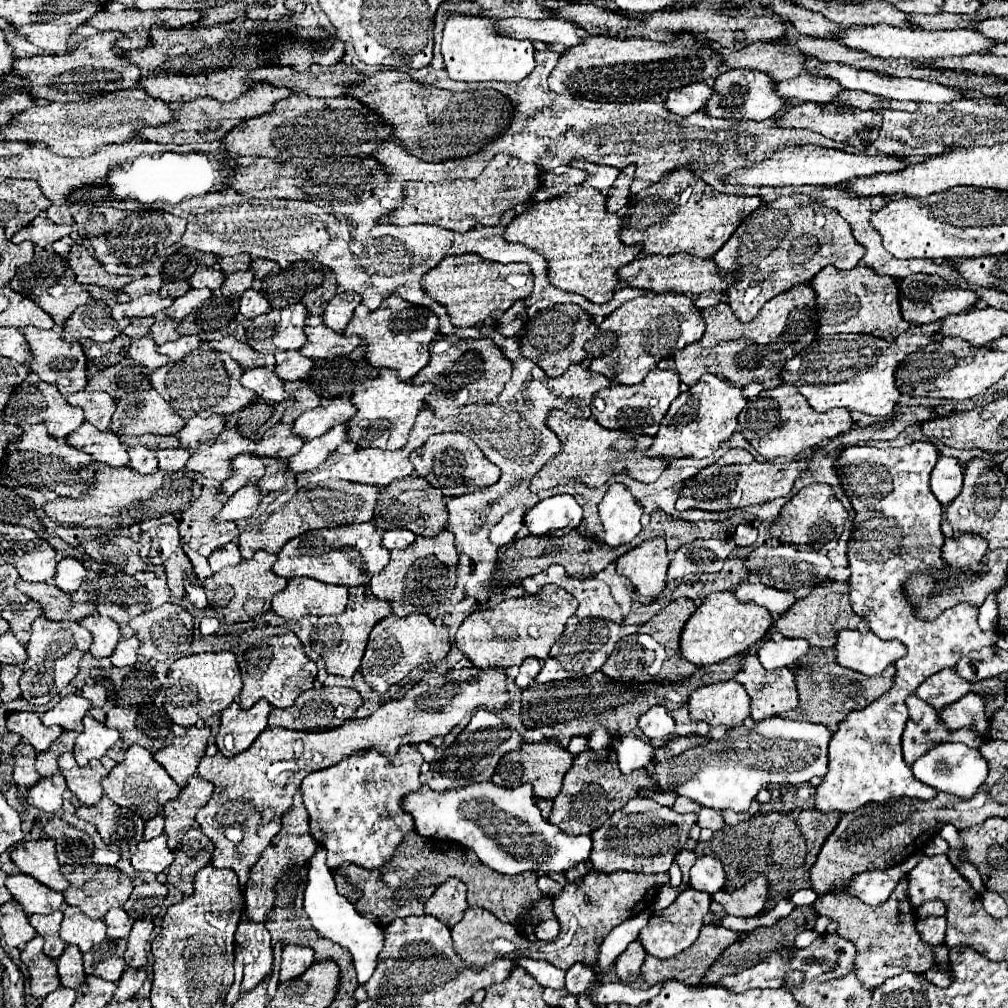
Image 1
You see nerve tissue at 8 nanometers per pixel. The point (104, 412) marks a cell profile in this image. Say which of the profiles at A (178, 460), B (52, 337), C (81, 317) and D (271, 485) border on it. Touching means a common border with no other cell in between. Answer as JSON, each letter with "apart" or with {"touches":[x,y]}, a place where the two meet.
{"A":"apart","B":{"touches":[75,392]},"C":"apart","D":"apart"}

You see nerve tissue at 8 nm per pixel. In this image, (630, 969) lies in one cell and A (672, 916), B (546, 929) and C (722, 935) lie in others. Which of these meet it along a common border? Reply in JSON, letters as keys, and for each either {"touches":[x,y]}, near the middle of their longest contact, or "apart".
{"A":{"touches":[642,945]},"B":"apart","C":{"touches":[641,967]}}

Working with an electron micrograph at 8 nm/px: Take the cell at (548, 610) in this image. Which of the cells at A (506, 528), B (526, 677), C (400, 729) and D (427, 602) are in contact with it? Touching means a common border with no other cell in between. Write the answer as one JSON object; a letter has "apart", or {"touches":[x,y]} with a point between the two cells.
{"A":"apart","B":{"touches":[530,657]},"C":{"touches":[489,667]},"D":"apart"}

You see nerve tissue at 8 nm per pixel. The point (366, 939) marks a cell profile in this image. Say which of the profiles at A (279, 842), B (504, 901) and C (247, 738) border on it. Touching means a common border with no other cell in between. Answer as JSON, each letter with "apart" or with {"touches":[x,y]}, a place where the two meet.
{"A":{"touches":[312,853]},"B":{"touches":[361,913]},"C":"apart"}

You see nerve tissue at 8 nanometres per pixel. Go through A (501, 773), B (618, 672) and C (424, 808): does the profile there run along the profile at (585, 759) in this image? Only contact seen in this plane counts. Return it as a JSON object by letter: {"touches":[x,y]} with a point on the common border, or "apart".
{"A":{"touches":[563,778]},"B":"apart","C":{"touches":[563,831]}}

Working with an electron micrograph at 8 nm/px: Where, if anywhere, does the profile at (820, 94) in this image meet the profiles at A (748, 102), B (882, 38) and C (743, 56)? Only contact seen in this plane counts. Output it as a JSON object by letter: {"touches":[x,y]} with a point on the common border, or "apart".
{"A":{"touches":[778,93]},"B":"apart","C":{"touches":[792,77]}}

